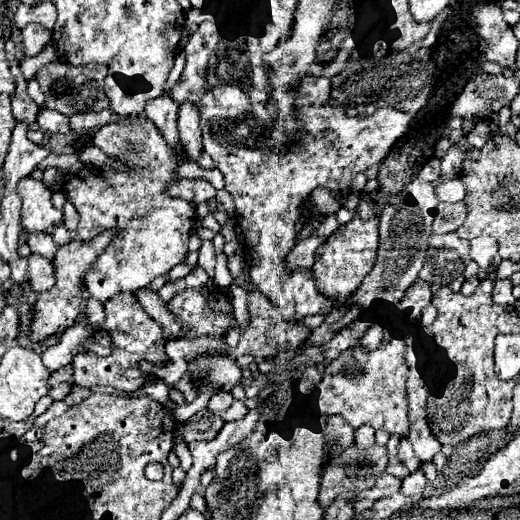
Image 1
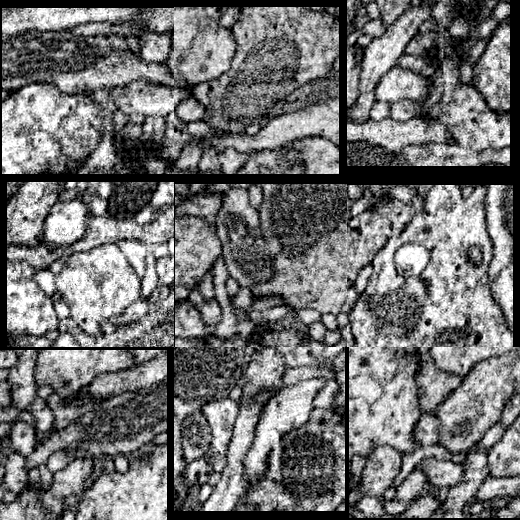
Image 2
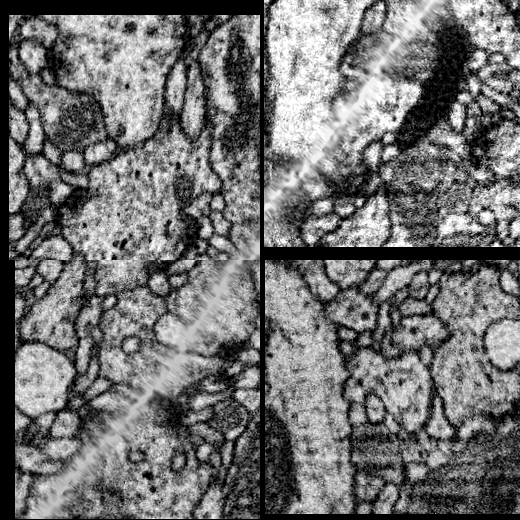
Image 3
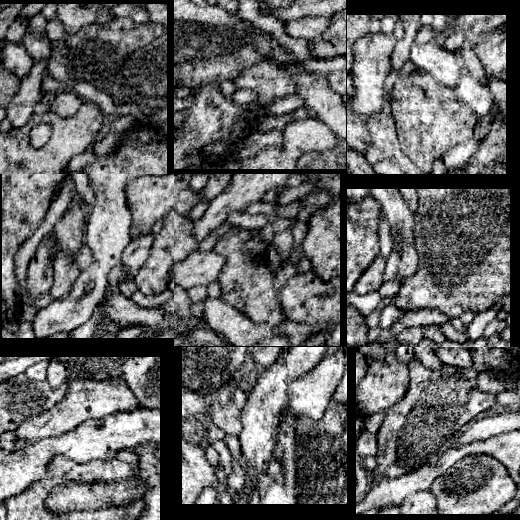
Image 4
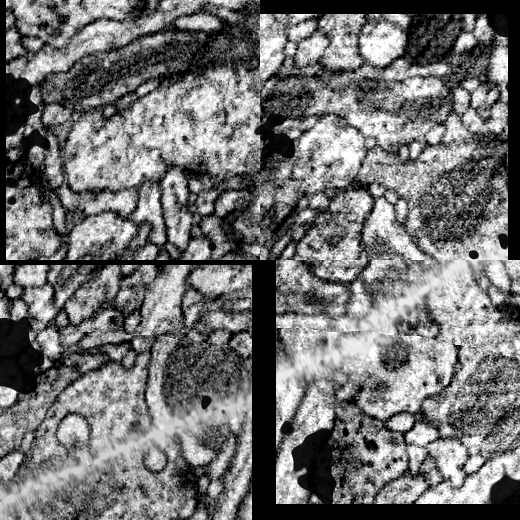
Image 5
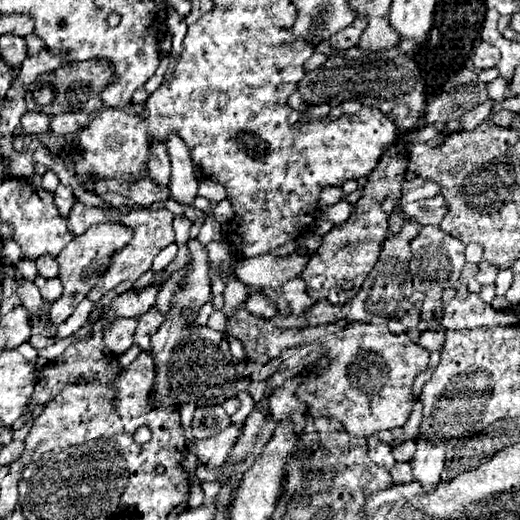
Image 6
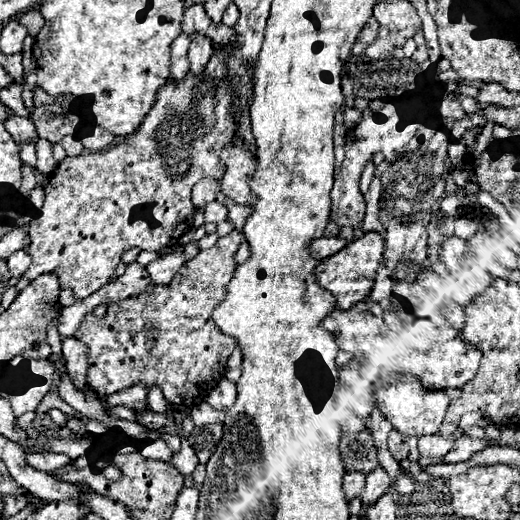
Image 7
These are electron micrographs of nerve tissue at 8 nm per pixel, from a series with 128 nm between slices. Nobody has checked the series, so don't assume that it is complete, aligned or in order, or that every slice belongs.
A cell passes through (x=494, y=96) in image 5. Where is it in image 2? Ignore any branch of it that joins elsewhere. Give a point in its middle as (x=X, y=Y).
(x=168, y=269)

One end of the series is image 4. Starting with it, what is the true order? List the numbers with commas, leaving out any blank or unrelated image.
4, 2, 5, 6, 1, 3, 7

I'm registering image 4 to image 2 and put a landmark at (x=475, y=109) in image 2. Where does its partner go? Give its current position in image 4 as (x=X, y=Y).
(x=305, y=281)

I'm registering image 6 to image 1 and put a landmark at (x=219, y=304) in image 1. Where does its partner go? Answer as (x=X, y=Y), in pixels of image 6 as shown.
(x=204, y=296)

